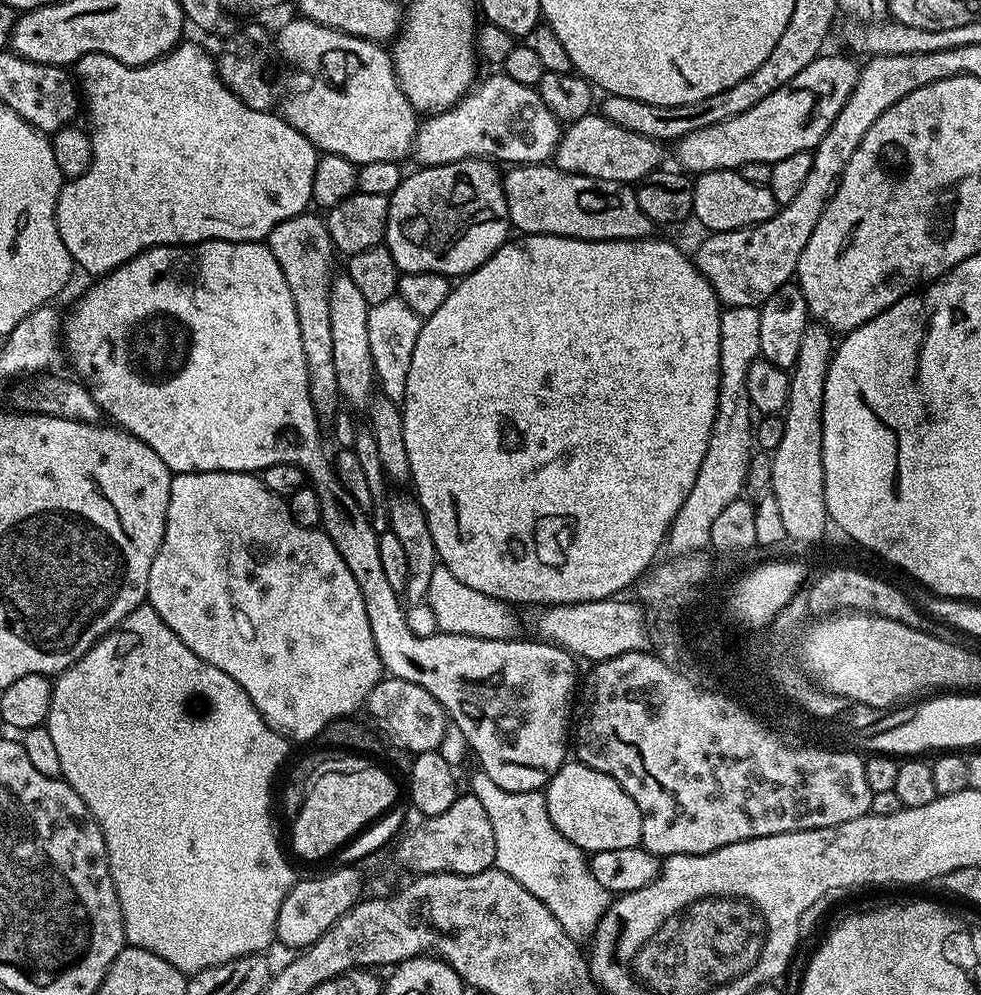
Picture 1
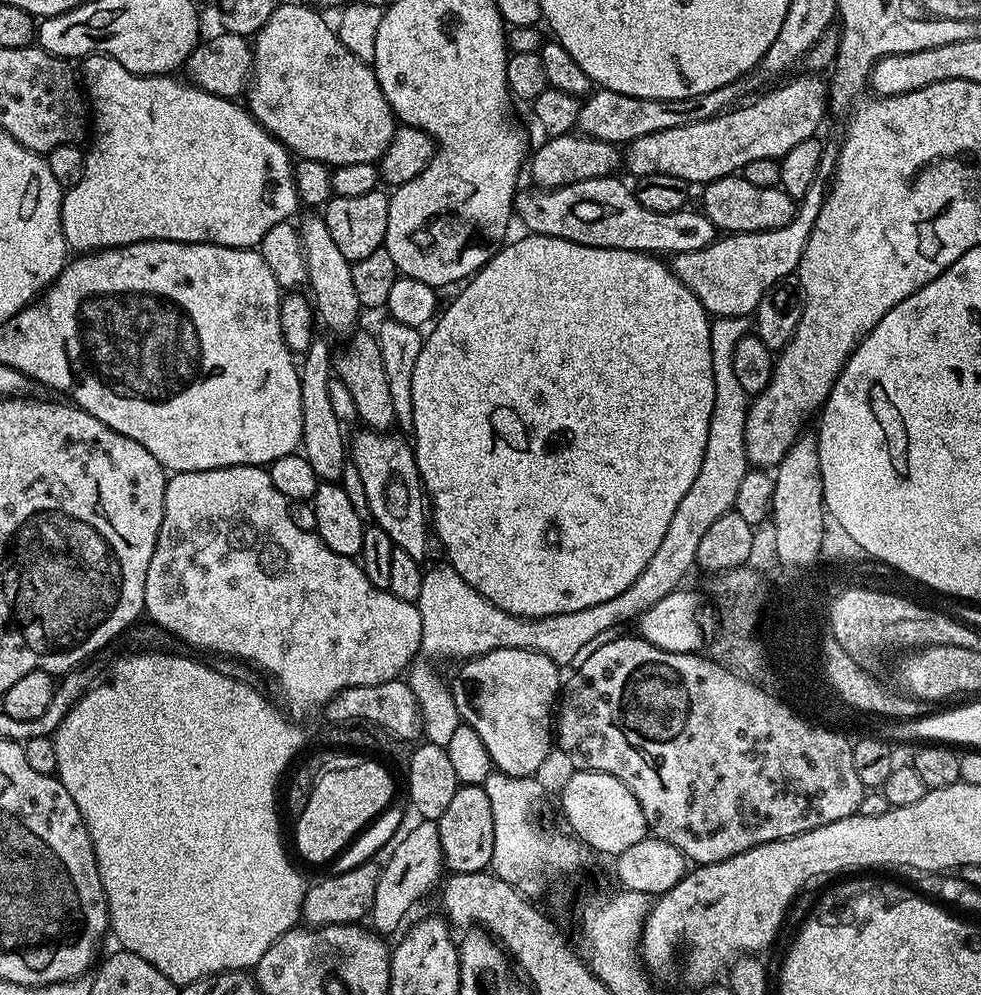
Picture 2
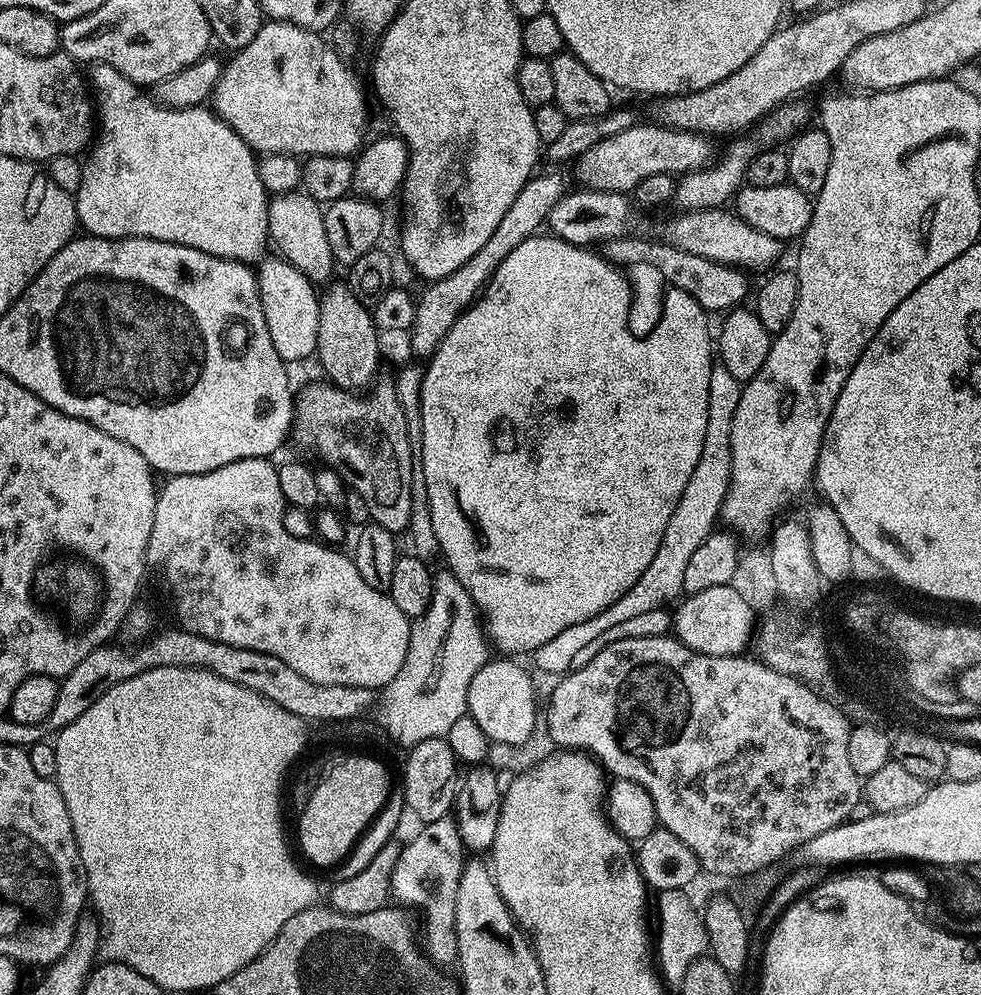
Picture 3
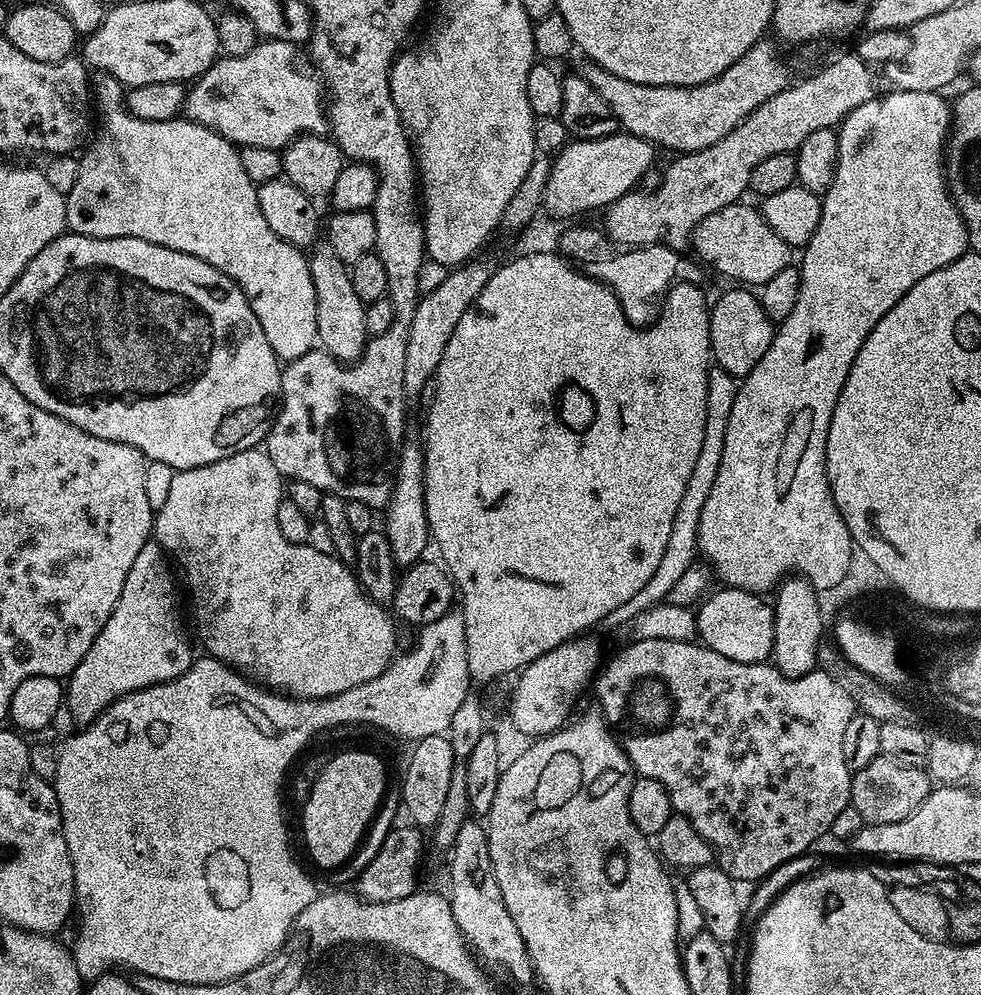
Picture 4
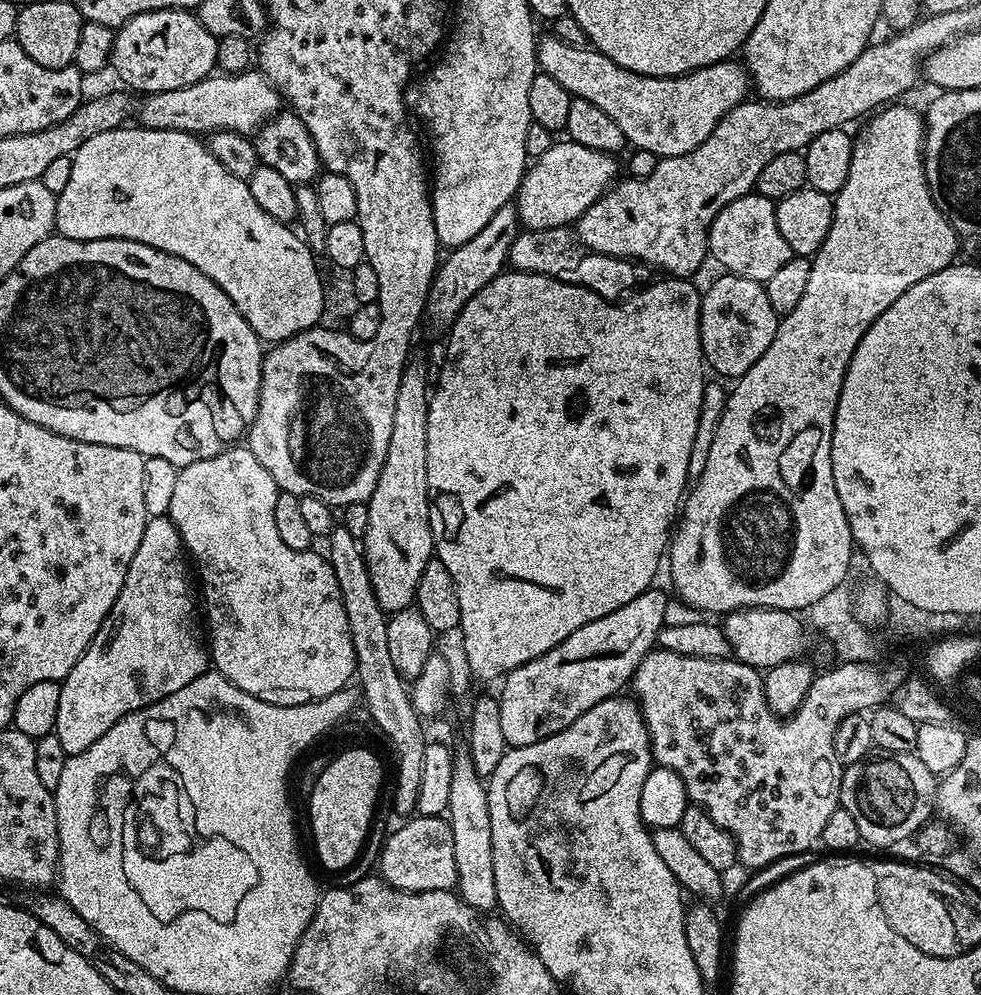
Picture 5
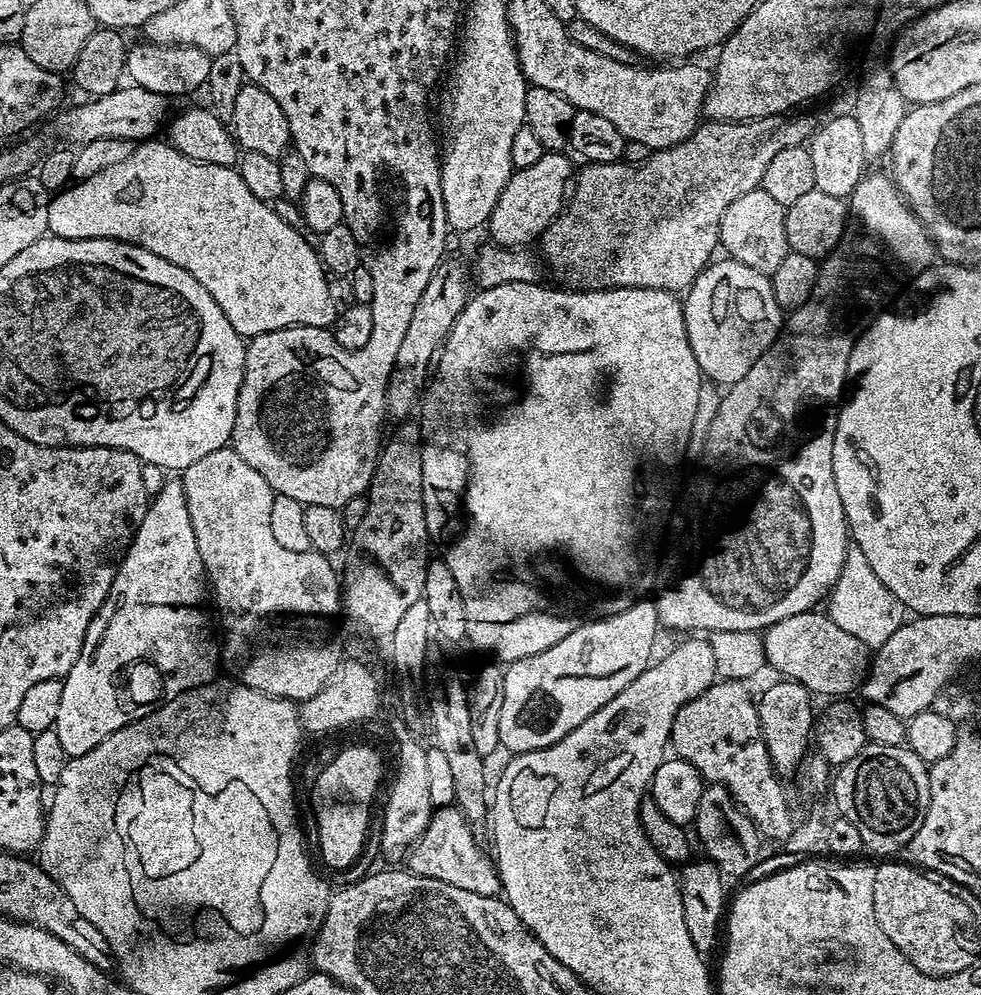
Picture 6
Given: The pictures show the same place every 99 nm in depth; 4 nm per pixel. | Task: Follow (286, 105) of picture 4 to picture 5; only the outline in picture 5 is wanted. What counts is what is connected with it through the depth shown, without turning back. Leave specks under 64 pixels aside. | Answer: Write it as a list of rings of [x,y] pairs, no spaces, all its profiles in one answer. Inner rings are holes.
[[[259,70],[213,74],[185,88],[154,92],[141,100],[138,116],[140,114],[139,123],[143,127],[193,134],[211,134],[222,130],[255,134],[282,108],[280,93]]]

